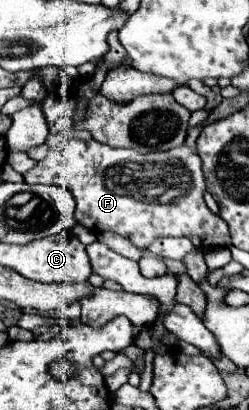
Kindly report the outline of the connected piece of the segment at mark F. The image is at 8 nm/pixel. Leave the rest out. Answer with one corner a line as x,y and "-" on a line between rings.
71,138
51,148
47,158
37,162
23,178
29,184
49,184
69,190
77,204
77,224
95,232
115,232
143,250
161,236
185,236
203,250
231,246
225,220
205,206
201,158
187,144
167,152
141,154
109,148
97,140

